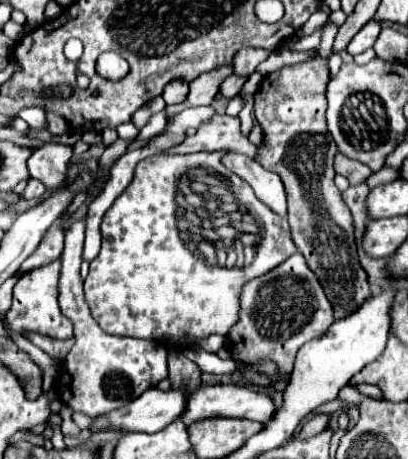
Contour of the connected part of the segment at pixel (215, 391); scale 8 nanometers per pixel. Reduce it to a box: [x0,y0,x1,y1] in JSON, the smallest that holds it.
[182,383,276,425]

